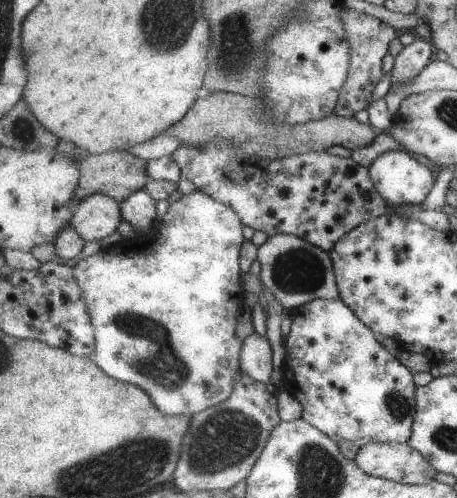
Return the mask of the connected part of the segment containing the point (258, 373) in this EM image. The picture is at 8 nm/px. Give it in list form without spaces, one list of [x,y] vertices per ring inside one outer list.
[[[253,333],[244,340],[241,371],[258,382],[270,382],[275,371],[274,349],[266,336]]]

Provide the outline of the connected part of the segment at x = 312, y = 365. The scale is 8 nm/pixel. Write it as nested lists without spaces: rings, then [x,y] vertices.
[[[315,298],[311,302],[307,302],[307,304],[301,304],[292,314],[292,327],[290,333],[286,336],[287,370],[285,370],[283,388],[303,404],[302,418],[309,424],[314,425],[318,430],[321,430],[321,432],[325,432],[333,440],[353,442],[359,448],[369,443],[408,443],[412,436],[412,428],[417,414],[416,390],[418,386],[415,383],[414,373],[407,366],[404,366],[398,358],[395,358],[383,344],[380,344],[380,337],[360,320],[356,312],[353,312],[353,309],[345,304],[345,301]]]

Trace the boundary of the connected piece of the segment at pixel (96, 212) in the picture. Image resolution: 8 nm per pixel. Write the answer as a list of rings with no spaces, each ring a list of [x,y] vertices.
[[[93,194],[80,201],[71,225],[86,242],[103,240],[119,228],[122,204],[109,194]]]

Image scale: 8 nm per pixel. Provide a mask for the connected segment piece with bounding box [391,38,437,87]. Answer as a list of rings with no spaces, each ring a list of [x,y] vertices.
[[[416,38],[413,44],[406,46],[404,50],[396,56],[396,65],[391,73],[391,87],[395,83],[406,83],[415,76],[418,76],[423,68],[431,63],[431,56],[436,52],[436,45],[432,38],[423,40]]]

